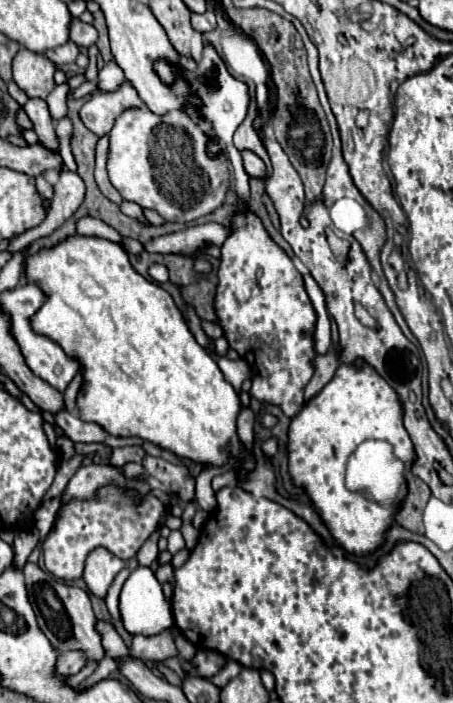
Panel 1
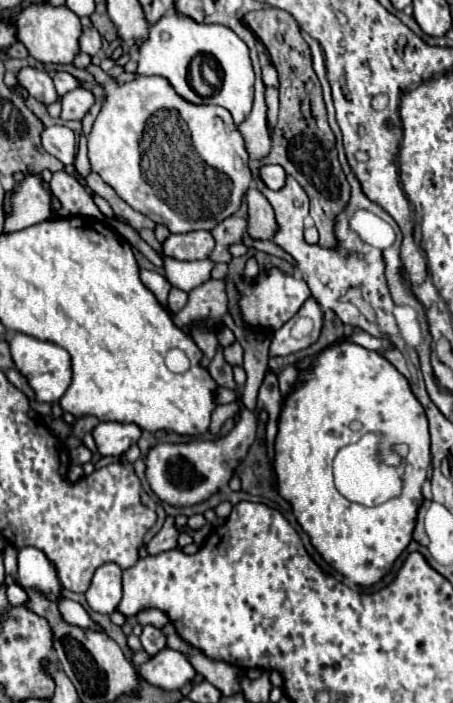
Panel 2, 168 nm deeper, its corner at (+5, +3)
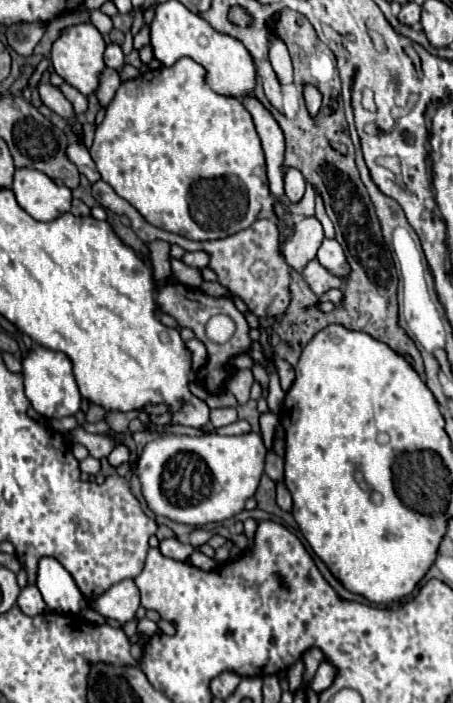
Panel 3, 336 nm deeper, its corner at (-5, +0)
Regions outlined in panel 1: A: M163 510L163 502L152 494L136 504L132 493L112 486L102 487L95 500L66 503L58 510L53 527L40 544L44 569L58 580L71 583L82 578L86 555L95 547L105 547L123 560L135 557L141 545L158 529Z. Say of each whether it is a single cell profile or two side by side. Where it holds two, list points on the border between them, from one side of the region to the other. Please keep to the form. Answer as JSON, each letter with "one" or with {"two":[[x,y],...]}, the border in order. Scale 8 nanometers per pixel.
{"A":"one"}

